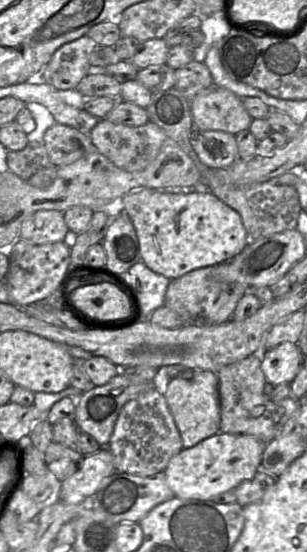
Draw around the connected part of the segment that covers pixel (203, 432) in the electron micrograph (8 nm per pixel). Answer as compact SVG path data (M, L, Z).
M194 370L191 378L174 378L163 388L157 389L166 399L168 408L179 430L183 448L191 448L220 432L220 405L217 373L208 370Z

